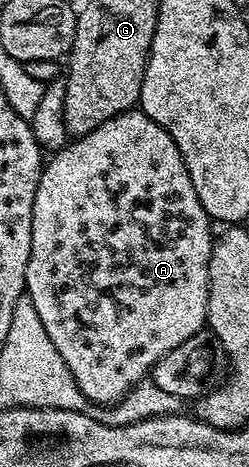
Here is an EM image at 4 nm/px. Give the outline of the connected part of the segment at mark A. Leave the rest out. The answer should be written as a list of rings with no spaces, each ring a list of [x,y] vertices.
[[[140,108],[124,110],[119,116],[111,116],[111,120],[103,120],[99,128],[84,134],[82,138],[73,138],[50,158],[53,159],[44,163],[35,192],[31,216],[31,256],[27,260],[25,294],[31,304],[35,304],[35,312],[39,312],[39,320],[43,320],[43,328],[47,328],[51,344],[55,344],[59,356],[63,356],[63,364],[67,364],[71,376],[75,376],[81,395],[90,403],[98,402],[98,407],[105,408],[125,397],[125,393],[136,382],[142,381],[156,362],[171,352],[171,348],[179,348],[179,344],[206,329],[211,293],[209,261],[215,234],[209,231],[210,216],[203,204],[199,204],[199,196],[195,196],[195,184],[191,184],[187,164],[179,148],[175,148],[175,140],[171,140],[167,131],[155,124],[155,120],[151,120]]]

